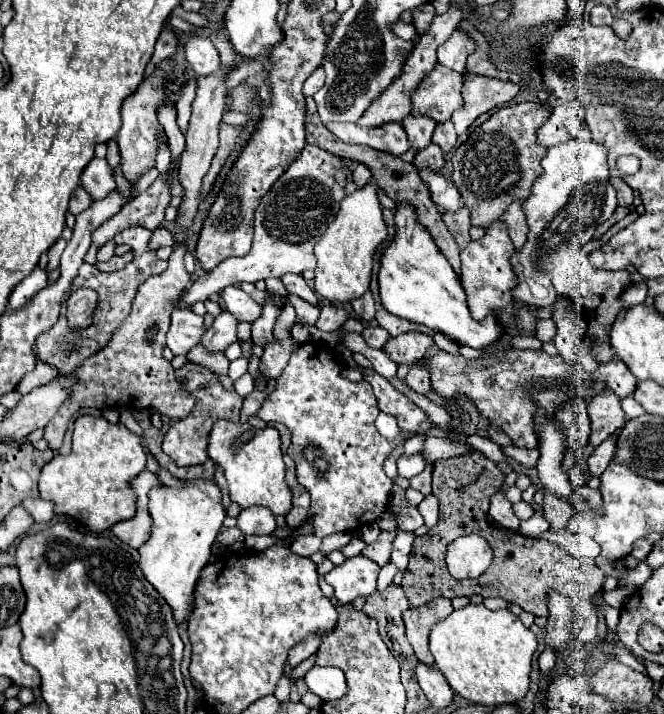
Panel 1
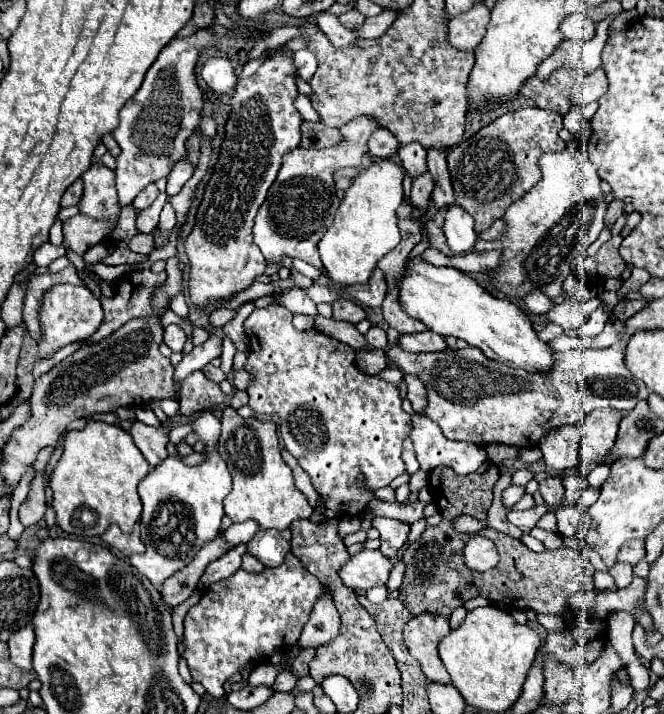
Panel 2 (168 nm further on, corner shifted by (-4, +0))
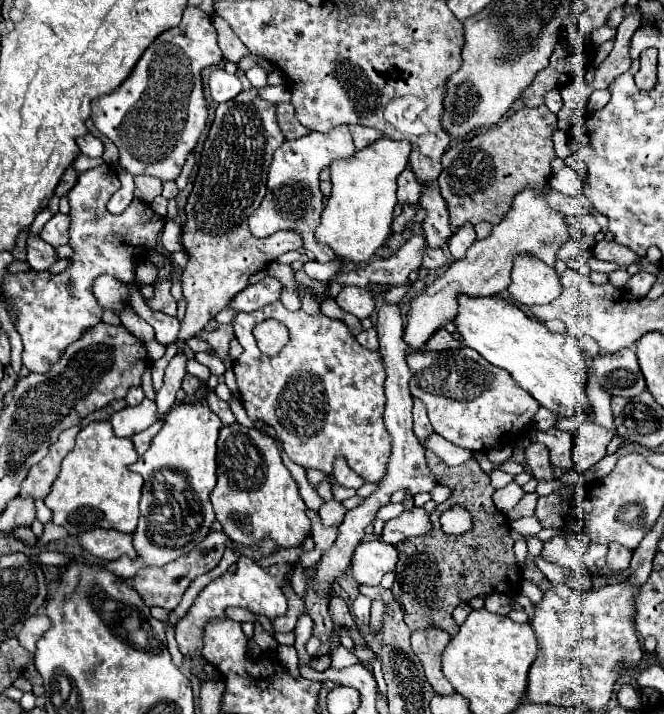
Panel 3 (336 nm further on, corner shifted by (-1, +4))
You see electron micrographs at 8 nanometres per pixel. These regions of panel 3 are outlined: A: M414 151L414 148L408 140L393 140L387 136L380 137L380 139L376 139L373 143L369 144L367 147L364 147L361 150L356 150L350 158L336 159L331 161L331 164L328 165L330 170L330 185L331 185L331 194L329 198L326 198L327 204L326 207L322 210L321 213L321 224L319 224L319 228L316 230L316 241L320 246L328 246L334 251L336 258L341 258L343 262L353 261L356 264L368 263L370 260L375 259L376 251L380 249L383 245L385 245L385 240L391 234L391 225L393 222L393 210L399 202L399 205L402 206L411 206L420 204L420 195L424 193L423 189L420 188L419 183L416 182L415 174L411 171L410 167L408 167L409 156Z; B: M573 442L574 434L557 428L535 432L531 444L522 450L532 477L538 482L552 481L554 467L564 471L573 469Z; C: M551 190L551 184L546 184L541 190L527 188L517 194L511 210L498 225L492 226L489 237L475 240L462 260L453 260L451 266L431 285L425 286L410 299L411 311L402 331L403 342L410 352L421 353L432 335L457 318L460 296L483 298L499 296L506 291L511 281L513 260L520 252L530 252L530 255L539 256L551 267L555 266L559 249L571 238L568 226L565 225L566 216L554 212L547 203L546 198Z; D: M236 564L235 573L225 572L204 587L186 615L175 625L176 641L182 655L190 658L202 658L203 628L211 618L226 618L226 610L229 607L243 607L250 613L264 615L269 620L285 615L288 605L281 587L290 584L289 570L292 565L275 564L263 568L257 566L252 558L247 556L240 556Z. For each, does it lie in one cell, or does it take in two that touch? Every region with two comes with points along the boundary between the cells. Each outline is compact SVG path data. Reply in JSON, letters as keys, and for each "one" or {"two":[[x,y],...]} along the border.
{"A":{"two":[[407,167],[397,177],[395,192],[397,201]]},"B":{"two":[[532,442],[541,442],[546,447],[550,464],[553,467]]},"C":"one","D":"one"}

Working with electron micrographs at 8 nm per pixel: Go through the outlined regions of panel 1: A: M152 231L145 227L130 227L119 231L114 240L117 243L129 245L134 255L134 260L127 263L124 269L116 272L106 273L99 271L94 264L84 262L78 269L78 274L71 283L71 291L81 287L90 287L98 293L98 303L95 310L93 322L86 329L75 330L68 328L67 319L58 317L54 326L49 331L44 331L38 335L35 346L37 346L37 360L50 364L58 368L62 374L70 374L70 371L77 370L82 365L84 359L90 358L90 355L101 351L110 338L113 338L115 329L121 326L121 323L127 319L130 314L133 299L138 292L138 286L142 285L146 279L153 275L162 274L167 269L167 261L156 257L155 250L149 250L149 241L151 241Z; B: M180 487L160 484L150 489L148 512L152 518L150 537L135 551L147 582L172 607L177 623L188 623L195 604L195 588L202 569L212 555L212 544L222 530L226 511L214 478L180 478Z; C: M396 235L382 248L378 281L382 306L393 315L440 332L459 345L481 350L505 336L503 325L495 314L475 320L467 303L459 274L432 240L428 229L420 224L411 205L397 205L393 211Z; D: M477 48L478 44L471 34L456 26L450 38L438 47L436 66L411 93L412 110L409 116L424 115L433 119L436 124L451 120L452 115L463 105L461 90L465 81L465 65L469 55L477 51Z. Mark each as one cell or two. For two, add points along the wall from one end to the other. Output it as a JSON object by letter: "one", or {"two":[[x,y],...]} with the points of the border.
{"A":"one","B":"one","C":"one","D":{"two":[[437,64],[440,63],[464,74]]}}

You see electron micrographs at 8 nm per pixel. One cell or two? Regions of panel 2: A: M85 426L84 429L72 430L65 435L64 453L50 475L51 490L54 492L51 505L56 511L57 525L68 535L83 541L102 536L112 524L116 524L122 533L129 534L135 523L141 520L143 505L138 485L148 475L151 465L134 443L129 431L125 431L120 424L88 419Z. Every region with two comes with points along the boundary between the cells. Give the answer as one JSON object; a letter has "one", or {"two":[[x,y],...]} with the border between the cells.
{"A":"one"}

